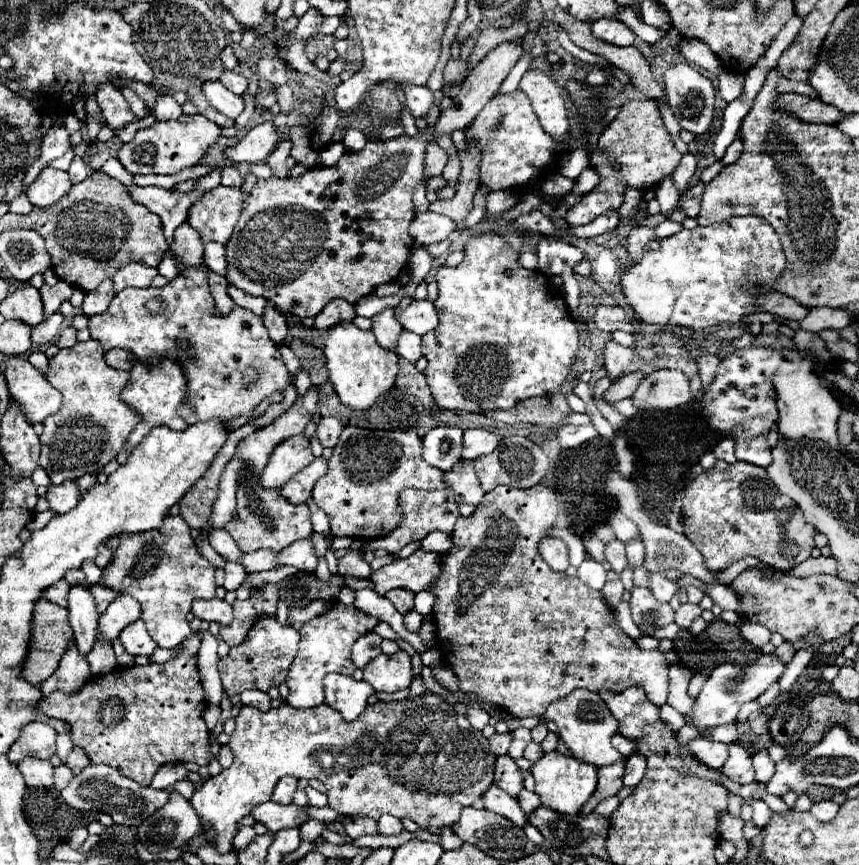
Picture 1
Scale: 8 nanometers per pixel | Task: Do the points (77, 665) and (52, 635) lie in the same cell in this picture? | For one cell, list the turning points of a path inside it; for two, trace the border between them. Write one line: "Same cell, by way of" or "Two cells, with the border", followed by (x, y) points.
Two cells, with the border (39, 686), (54, 674), (54, 671), (59, 667), (64, 653), (71, 644), (75, 644)

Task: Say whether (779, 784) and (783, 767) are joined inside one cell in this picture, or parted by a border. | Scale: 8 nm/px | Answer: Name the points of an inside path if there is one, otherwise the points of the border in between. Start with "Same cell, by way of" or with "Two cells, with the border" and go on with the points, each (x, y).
Same cell, by way of (784, 776)

